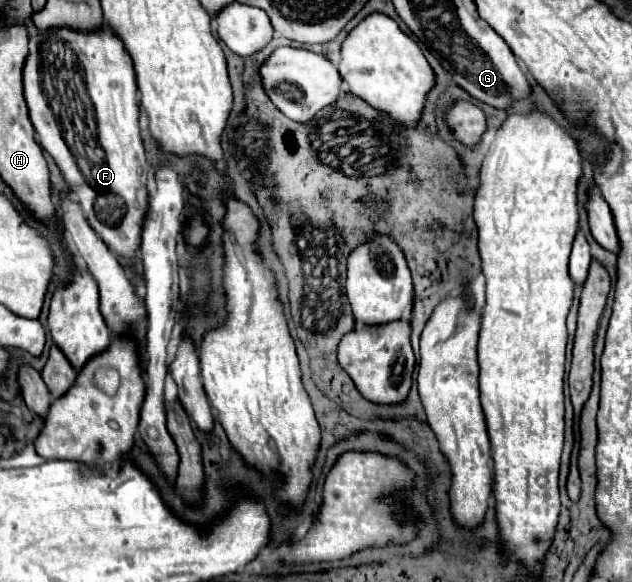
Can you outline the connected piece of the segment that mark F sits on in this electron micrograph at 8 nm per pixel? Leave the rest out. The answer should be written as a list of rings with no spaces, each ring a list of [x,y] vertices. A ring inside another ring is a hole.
[[[106,24],[92,33],[80,33],[70,29],[40,31],[24,65],[24,97],[28,103],[30,119],[38,133],[40,145],[54,157],[64,173],[72,193],[78,195],[78,203],[90,223],[108,249],[124,261],[134,281],[142,279],[136,269],[140,263],[140,239],[142,225],[148,211],[148,161],[140,135],[140,101],[136,97],[134,69],[124,45],[112,37]],[[94,65],[124,65],[126,69],[94,69]]]

